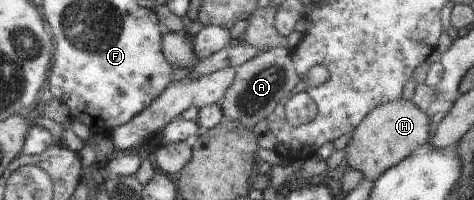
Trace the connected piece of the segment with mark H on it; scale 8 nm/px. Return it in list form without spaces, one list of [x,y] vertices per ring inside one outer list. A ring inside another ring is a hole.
[[[400,97],[393,102],[377,106],[353,131],[353,137],[346,147],[344,165],[360,171],[364,179],[375,183],[390,167],[420,151],[429,135],[431,119],[412,101]]]

